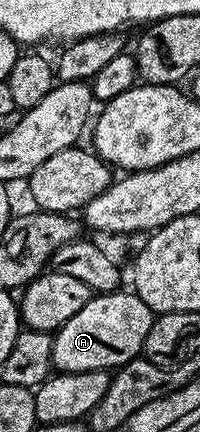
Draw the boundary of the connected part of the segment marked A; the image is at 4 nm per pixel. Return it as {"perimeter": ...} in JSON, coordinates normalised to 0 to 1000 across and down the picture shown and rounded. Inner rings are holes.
{"perimeter":[[[600,667],[555,681],[480,678],[425,708],[295,757],[265,778],[260,850],[310,861],[445,856],[570,859],[715,817],[725,778],[765,743],[765,722],[665,676]]]}

